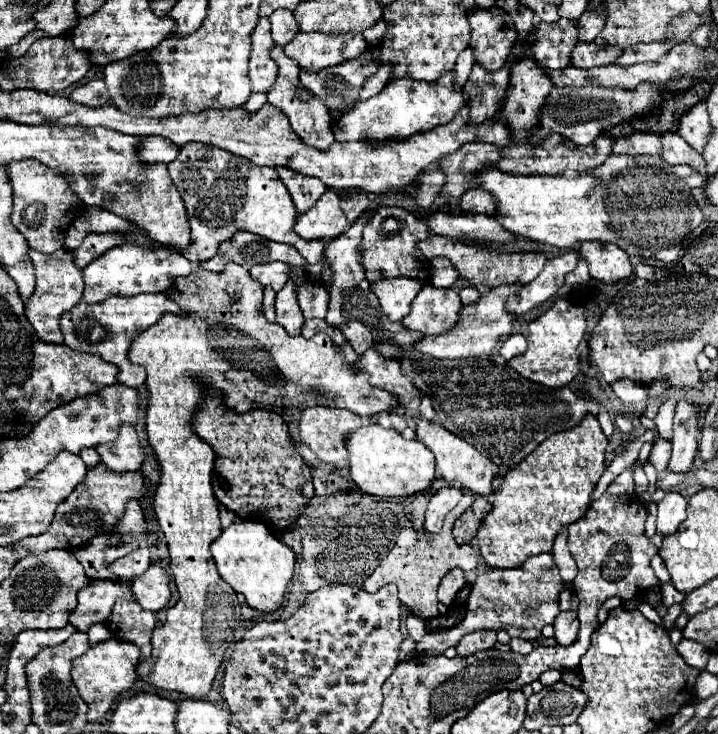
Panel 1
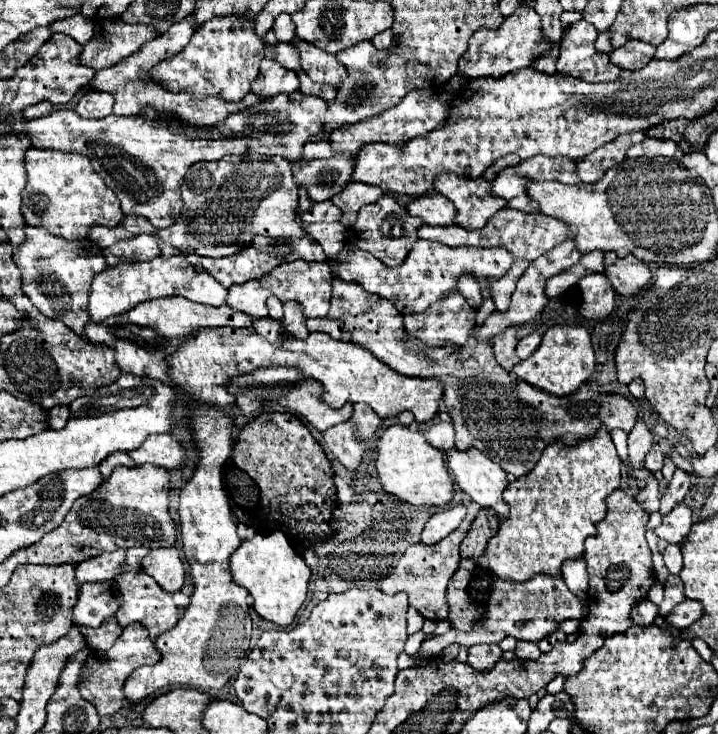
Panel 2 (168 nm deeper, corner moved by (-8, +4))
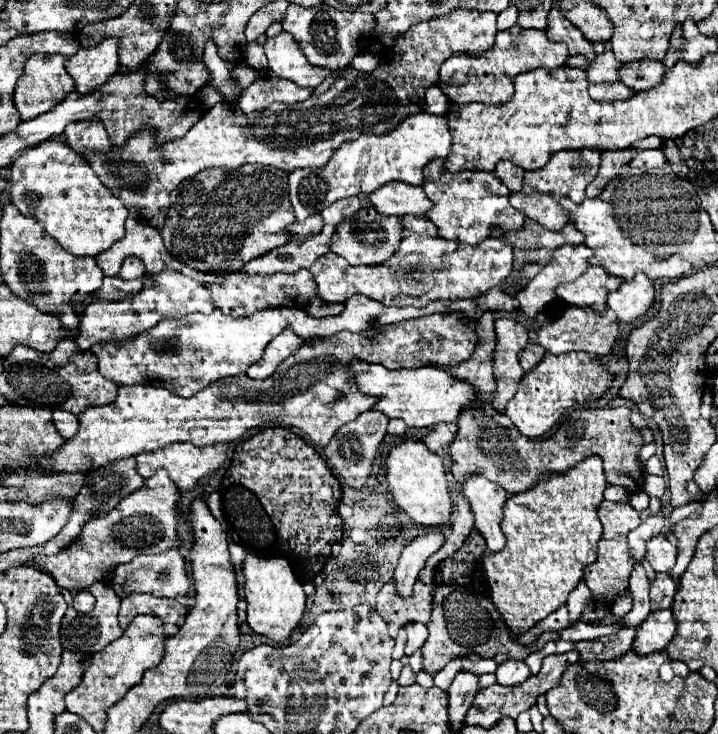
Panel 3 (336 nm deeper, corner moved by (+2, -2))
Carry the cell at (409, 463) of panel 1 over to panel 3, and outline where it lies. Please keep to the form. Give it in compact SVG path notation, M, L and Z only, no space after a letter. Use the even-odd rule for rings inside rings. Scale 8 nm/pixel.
M403 441L399 447L391 449L387 457L387 485L393 493L393 501L419 525L441 527L449 523L453 513L453 501L449 495L445 467L439 455L431 453L423 443Z

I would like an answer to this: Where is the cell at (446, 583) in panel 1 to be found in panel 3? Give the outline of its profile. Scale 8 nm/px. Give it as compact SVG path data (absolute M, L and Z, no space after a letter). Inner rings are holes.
M461 585L437 587L433 599L433 613L427 623L427 629L429 629L429 637L421 653L423 653L423 671L427 671L429 675L437 675L451 659L457 657L479 655L485 659L493 659L497 665L521 657L521 647L511 637L493 601L485 595L475 593L469 587L461 587Z

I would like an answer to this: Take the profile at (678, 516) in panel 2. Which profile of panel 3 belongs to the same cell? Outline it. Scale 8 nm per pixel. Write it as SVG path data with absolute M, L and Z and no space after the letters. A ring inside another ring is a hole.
M657 535L653 541L649 541L647 551L649 551L647 561L653 567L653 571L657 571L657 573L669 573L673 569L677 549L675 549L675 545L671 545L665 539L665 535Z

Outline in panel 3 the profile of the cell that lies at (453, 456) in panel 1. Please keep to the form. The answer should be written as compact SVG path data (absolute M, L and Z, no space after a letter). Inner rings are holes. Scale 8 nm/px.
M469 475L467 481L461 483L461 493L471 503L475 513L475 529L485 537L487 549L491 553L501 551L505 547L505 535L501 531L503 505L507 501L505 489L485 477Z

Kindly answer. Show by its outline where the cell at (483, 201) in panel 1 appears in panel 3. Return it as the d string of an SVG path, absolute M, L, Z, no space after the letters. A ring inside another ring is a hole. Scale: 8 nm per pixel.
M593 147L559 151L543 169L525 171L525 187L521 193L511 195L511 205L523 211L529 219L541 223L543 227L551 231L561 231L571 221L571 215L561 209L559 199L569 197L573 203L581 203L585 199L585 187L597 177L599 163L601 163L601 151Z

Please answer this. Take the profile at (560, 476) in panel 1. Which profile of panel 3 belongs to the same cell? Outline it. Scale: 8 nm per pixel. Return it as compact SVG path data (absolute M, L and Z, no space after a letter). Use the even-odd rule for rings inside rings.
M593 455L591 459L585 459L577 467L573 467L573 471L569 471L567 475L557 475L557 477L547 475L533 489L513 495L505 503L505 517L501 525L507 537L507 545L497 555L485 557L483 567L489 579L491 599L497 611L501 613L503 621L511 629L513 637L527 633L549 613L565 605L569 593L581 583L583 569L597 559L597 541L601 539L603 533L603 525L597 517L597 509L599 503L603 501L605 487L607 483L603 475L603 463L601 459L597 459L597 455Z

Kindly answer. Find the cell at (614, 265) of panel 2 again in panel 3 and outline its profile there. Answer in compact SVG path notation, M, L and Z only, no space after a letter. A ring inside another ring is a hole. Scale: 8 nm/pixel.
M637 273L633 281L627 281L617 291L609 293L607 305L609 305L609 309L613 309L617 313L619 321L633 323L633 321L645 317L649 307L655 301L657 301L657 295L655 295L653 283L645 275Z

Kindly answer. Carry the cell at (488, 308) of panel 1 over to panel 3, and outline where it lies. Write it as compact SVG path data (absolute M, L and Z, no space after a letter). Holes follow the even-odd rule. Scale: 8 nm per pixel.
M565 243L553 251L553 259L541 269L541 273L529 281L529 287L517 293L521 313L535 317L555 299L555 289L561 283L575 281L589 267L593 251L587 245Z

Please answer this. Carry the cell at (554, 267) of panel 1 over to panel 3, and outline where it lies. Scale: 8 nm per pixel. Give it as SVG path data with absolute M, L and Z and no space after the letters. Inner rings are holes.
M591 265L589 271L585 271L585 275L581 275L581 279L575 279L571 283L557 287L557 297L567 301L569 305L575 305L581 309L593 307L593 309L597 309L599 315L603 315L605 305L607 305L607 293L621 287L623 281L625 279L621 279L621 277L607 275L607 271L603 267Z

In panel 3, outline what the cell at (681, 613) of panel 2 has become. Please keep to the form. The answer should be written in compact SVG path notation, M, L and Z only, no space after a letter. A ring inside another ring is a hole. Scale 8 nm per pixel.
M671 609L651 611L649 617L637 627L637 635L633 641L633 651L637 655L649 655L655 651L663 651L673 639L675 625L671 617Z

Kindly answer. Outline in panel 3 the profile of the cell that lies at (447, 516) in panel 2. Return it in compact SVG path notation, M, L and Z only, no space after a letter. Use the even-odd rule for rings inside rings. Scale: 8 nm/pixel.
M425 529L419 537L415 537L401 553L399 563L395 567L393 583L395 593L399 597L413 595L413 585L419 577L419 571L425 567L427 559L439 551L439 547L445 543L445 537L439 529Z

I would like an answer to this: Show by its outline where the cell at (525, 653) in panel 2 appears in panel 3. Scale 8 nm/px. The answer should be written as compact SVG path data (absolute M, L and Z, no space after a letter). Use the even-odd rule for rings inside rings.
M509 661L509 663L499 665L495 675L497 675L499 685L511 687L511 685L521 685L523 681L527 681L531 677L531 671L523 661Z

